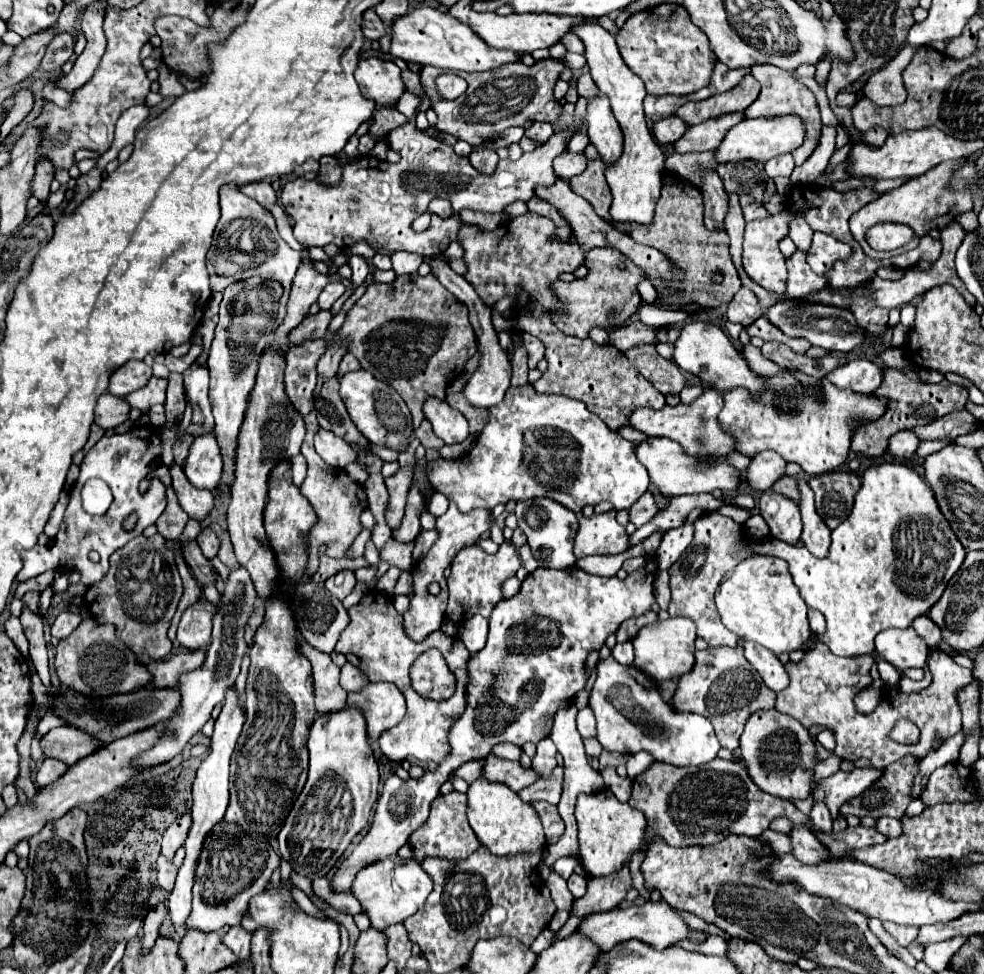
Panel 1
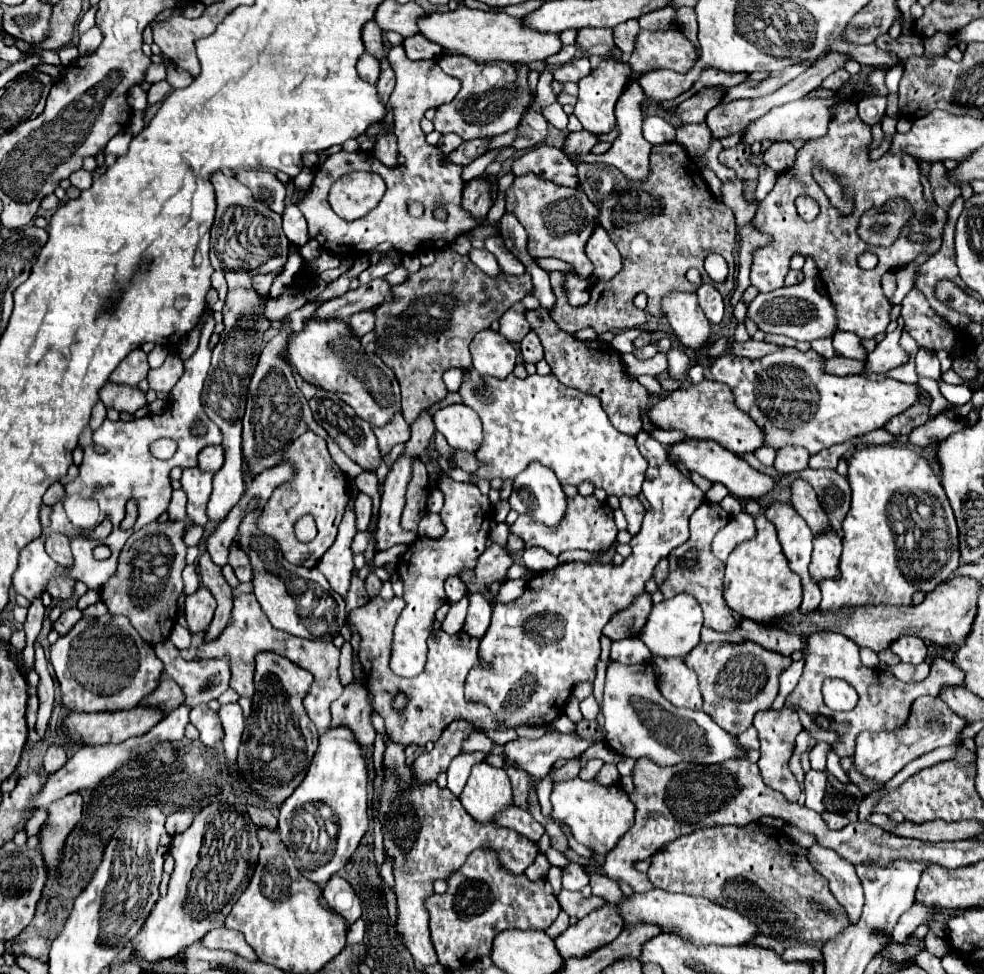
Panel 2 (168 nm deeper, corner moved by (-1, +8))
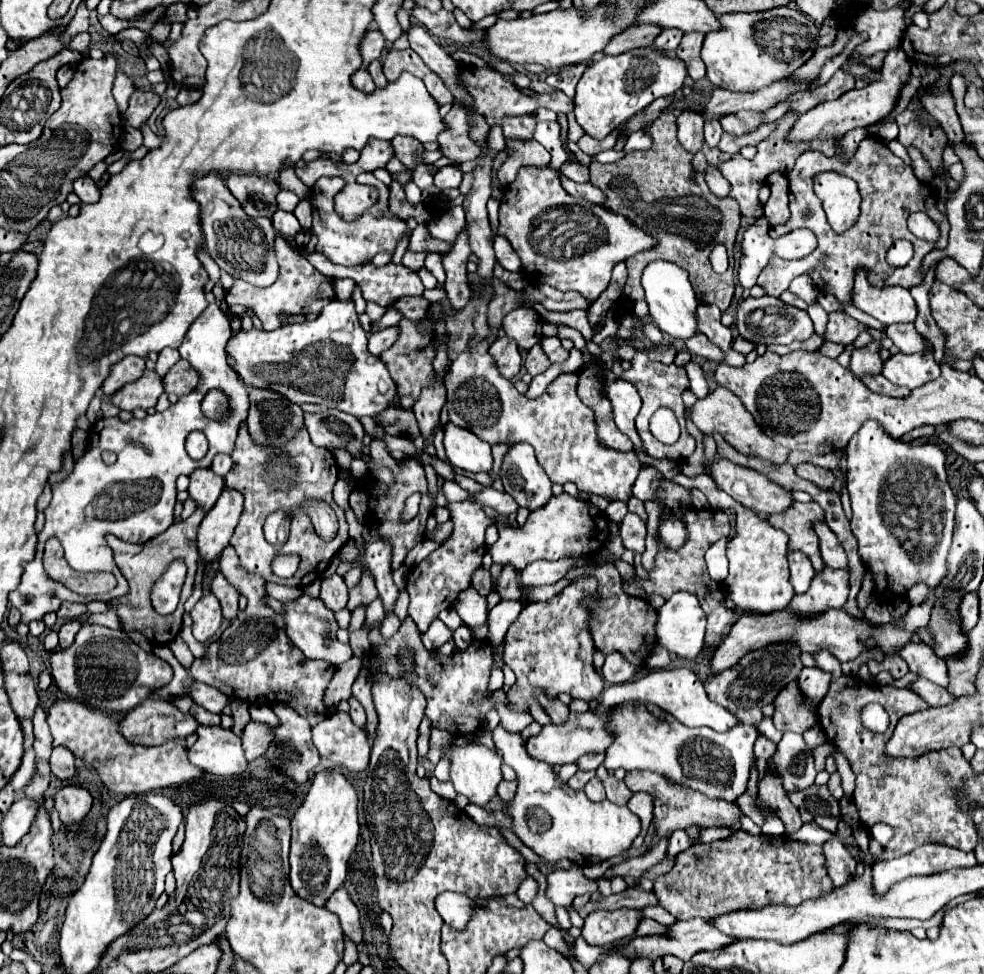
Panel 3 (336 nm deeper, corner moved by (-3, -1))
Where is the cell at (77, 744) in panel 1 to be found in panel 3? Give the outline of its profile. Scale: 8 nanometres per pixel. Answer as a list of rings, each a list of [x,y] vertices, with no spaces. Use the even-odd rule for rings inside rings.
[[[152,696],[130,710],[120,722],[120,732],[142,746],[154,746],[164,740],[186,738],[196,732],[200,724],[192,714],[180,712],[172,702]]]

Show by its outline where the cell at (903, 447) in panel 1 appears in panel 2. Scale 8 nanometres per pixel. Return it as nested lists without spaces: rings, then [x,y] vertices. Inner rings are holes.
[[[936,415],[926,425],[916,427],[908,435],[908,445],[912,447],[928,447],[944,441],[950,433],[964,429],[964,425],[958,419],[948,419],[946,415]]]

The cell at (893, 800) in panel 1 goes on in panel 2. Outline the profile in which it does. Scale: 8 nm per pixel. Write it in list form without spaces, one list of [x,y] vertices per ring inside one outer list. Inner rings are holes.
[[[828,773],[826,789],[826,809],[832,813],[842,813],[850,821],[856,821],[858,803],[864,799],[864,793],[854,783],[840,783]]]

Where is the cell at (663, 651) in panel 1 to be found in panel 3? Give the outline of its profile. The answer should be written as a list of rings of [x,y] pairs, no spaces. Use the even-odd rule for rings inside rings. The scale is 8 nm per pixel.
[[[676,592],[658,610],[658,646],[682,658],[696,658],[704,646],[706,614],[690,592]]]

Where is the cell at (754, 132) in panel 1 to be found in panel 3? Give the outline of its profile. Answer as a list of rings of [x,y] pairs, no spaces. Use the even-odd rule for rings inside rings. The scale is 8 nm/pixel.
[[[892,48],[882,64],[882,70],[880,70],[880,80],[872,82],[870,86],[862,88],[862,90],[850,90],[846,94],[842,94],[840,98],[836,100],[830,100],[830,102],[822,102],[820,106],[800,114],[796,126],[790,130],[790,138],[796,138],[796,140],[812,140],[812,138],[842,138],[848,130],[854,130],[858,126],[862,128],[868,128],[872,124],[878,124],[880,120],[888,118],[890,112],[894,110],[898,98],[900,98],[900,92],[904,88],[904,84],[908,82],[910,78],[910,66],[912,62],[906,58],[906,54],[900,50],[900,48]]]

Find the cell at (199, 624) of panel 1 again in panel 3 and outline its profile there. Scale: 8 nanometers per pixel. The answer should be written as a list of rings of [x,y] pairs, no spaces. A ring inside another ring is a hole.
[[[206,592],[194,606],[194,610],[190,612],[192,618],[194,618],[194,626],[192,626],[192,632],[194,632],[194,638],[198,642],[206,642],[210,636],[214,636],[214,632],[220,628],[224,616],[222,616],[222,610],[220,610],[220,602],[214,594]]]

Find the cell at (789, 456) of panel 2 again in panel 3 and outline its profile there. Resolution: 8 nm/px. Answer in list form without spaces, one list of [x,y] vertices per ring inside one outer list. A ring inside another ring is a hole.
[[[800,464],[800,466],[796,466],[796,474],[800,474],[800,478],[812,482],[820,490],[832,490],[834,488],[836,476],[834,476],[832,470],[818,468],[818,466],[812,466],[812,464]]]

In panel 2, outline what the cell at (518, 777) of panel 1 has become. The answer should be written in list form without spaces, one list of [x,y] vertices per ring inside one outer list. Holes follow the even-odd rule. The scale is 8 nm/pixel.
[[[556,733],[556,735],[544,735],[544,737],[536,739],[536,741],[530,741],[530,739],[510,741],[510,743],[504,745],[504,757],[506,757],[506,767],[518,767],[522,771],[528,771],[536,779],[544,779],[558,759],[576,759],[590,745],[592,745],[590,739],[580,739],[578,735]]]

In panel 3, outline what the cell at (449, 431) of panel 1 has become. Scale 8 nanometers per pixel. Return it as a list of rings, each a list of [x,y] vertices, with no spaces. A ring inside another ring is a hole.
[[[452,422],[444,428],[444,446],[446,458],[454,468],[462,468],[468,472],[492,472],[492,454],[490,444],[480,440],[466,428],[452,426]]]

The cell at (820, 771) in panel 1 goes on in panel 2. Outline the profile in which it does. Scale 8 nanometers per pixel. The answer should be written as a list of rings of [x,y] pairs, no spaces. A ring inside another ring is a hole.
[[[808,771],[804,781],[804,793],[806,793],[806,805],[814,809],[816,813],[824,813],[824,797],[826,797],[826,783],[828,783],[826,771]]]

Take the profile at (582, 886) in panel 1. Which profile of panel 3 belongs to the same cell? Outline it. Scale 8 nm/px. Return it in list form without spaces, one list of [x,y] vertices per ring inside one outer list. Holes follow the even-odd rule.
[[[576,864],[570,870],[552,870],[546,876],[546,880],[548,880],[546,898],[556,906],[564,906],[564,908],[568,908],[576,896],[598,890],[598,884],[586,878],[582,868]]]

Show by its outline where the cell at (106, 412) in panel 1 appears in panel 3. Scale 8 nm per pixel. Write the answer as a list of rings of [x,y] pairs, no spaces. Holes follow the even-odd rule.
[[[144,370],[144,378],[138,378],[132,384],[126,384],[122,390],[110,396],[114,406],[120,410],[132,412],[134,408],[152,408],[156,406],[156,400],[164,394],[164,384],[162,376],[158,376],[154,370]]]

